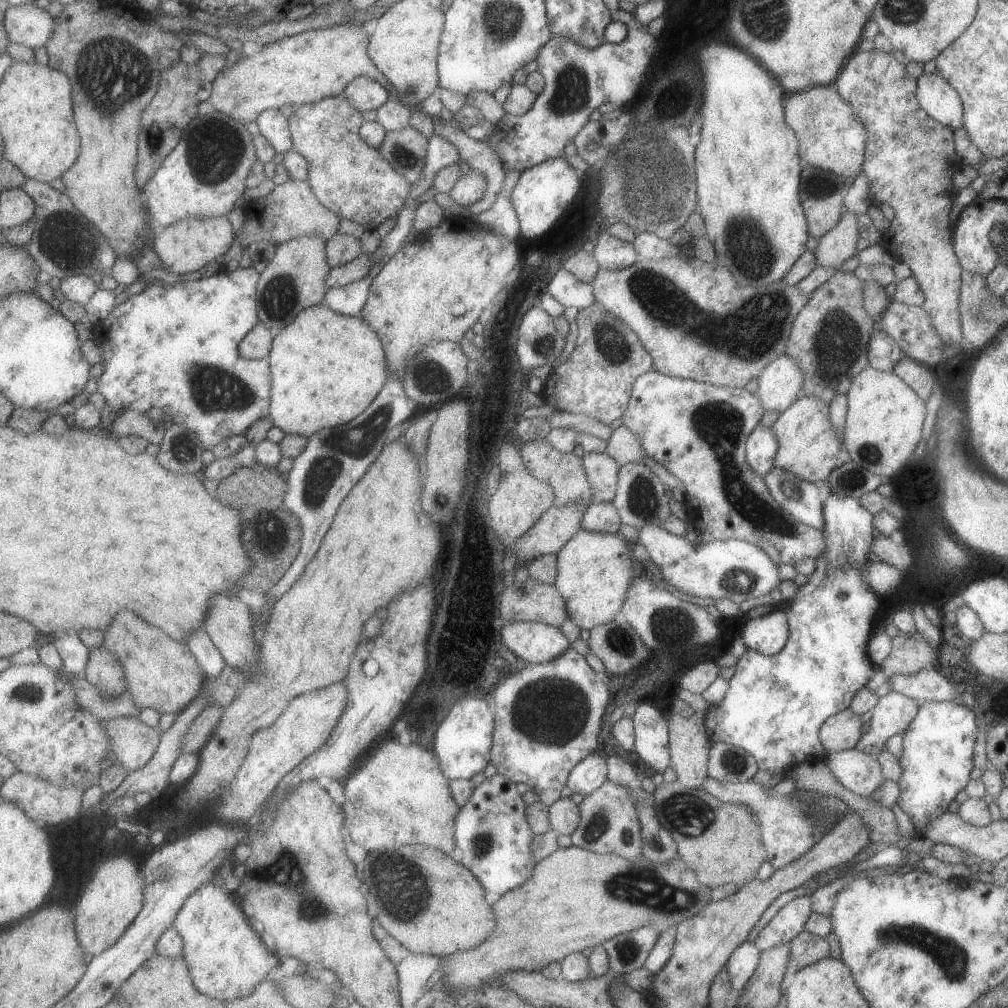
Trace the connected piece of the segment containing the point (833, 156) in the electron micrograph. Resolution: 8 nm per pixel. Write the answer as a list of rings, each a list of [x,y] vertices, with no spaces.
[[[835,82],[788,94],[784,103],[786,124],[800,140],[802,166],[810,165],[845,178],[856,178],[862,173],[867,130],[857,112],[840,96]]]

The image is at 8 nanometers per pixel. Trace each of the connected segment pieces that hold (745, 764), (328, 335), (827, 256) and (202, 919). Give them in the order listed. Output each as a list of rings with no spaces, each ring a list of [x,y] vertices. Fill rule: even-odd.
[[[723,742],[713,743],[709,750],[707,776],[723,783],[745,783],[756,774],[756,759],[743,748]]]
[[[324,303],[307,308],[301,312],[301,315],[288,327],[284,328],[276,337],[275,343],[270,355],[270,362],[273,368],[273,403],[271,418],[276,427],[282,427],[287,433],[307,436],[311,438],[317,432],[341,427],[356,420],[363,412],[366,412],[370,405],[382,394],[384,387],[388,384],[391,377],[391,368],[389,367],[389,356],[385,341],[381,339],[378,331],[361,315],[350,316],[336,312],[330,305]]]
[[[844,210],[838,224],[820,238],[819,246],[813,251],[816,267],[837,270],[848,265],[858,253],[859,224],[857,215]]]
[[[214,883],[195,892],[178,915],[176,928],[186,942],[186,958],[198,988],[220,1000],[252,996],[256,986],[283,960],[266,944],[265,937],[254,928],[253,921],[231,892]]]

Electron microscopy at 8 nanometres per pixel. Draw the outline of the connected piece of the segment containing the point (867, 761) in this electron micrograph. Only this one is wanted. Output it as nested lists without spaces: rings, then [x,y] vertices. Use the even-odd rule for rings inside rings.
[[[856,748],[827,753],[824,761],[844,788],[861,797],[869,797],[885,780],[877,756]]]

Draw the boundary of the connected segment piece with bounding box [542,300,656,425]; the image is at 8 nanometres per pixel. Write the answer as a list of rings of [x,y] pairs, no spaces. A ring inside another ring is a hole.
[[[595,300],[581,311],[578,322],[580,333],[572,356],[552,372],[542,393],[547,402],[560,411],[584,414],[609,425],[624,416],[632,398],[633,384],[641,374],[656,369],[655,364],[651,354],[646,352],[640,338],[636,336],[637,332],[615,317],[601,302]]]

